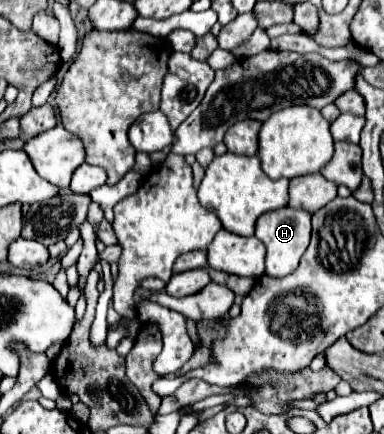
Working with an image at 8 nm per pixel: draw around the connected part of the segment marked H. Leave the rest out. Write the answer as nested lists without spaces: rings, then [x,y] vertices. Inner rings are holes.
[[[290,206],[266,212],[258,218],[256,238],[260,242],[264,242],[264,246],[266,246],[266,274],[268,276],[282,278],[298,268],[300,258],[310,244],[310,232],[312,232],[310,220],[312,220],[312,216],[306,210],[294,210]]]

